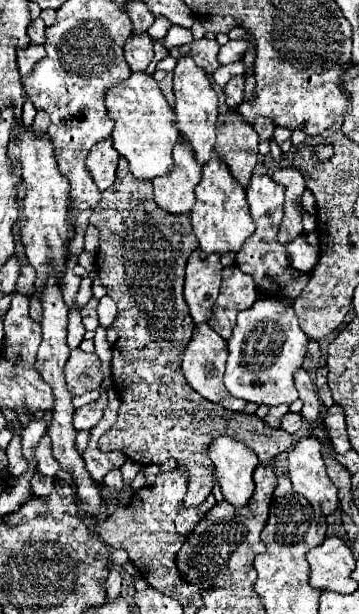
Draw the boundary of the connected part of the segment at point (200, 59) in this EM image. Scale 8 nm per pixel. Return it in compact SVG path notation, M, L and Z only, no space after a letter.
M201 38L201 40L193 40L193 42L185 44L185 46L171 48L169 50L169 56L173 56L175 60L179 60L181 56L191 56L199 68L203 68L207 74L211 74L213 70L219 68L217 52L219 52L217 40Z

